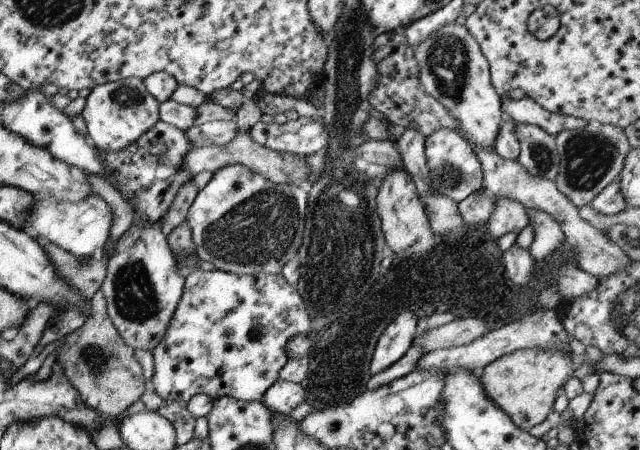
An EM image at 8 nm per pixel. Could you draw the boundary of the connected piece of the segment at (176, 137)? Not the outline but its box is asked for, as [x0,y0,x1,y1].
[95,119,192,350]

